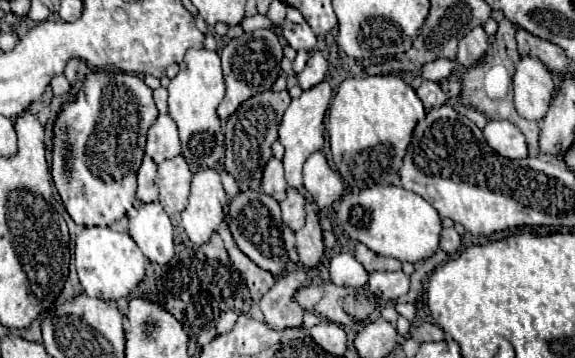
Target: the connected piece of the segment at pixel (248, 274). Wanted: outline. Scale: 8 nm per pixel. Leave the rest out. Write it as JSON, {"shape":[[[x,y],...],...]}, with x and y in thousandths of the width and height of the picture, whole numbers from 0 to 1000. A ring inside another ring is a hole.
{"shape":[[[393,612],[386,617],[379,651],[383,651],[383,662],[386,662],[390,684],[393,684],[393,701],[397,701],[397,712],[400,712],[403,740],[428,774],[428,796],[431,796],[435,824],[438,824],[442,852],[445,852],[445,846],[456,835],[456,824],[477,796],[477,785],[480,785],[477,768],[466,763],[466,757],[459,757],[459,751],[452,751],[445,735],[438,735],[438,729],[407,684],[407,668],[400,662],[400,640],[397,640],[397,617],[393,617]]]}

